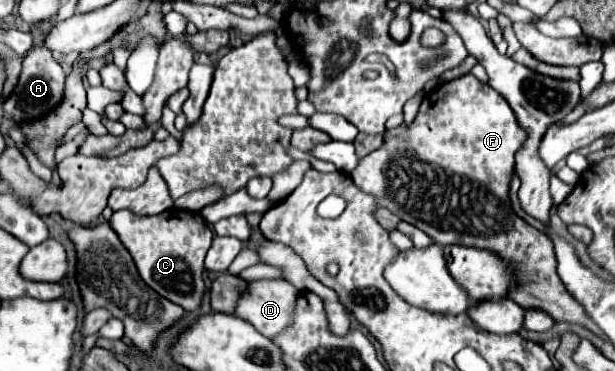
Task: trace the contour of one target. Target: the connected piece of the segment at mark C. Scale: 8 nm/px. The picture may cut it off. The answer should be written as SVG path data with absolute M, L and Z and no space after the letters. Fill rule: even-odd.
M126 209L114 211L110 227L120 237L122 245L130 251L140 277L158 295L184 307L186 311L198 311L206 291L204 285L204 257L212 245L212 231L200 213L184 209L168 209L166 213L152 217L138 217Z

